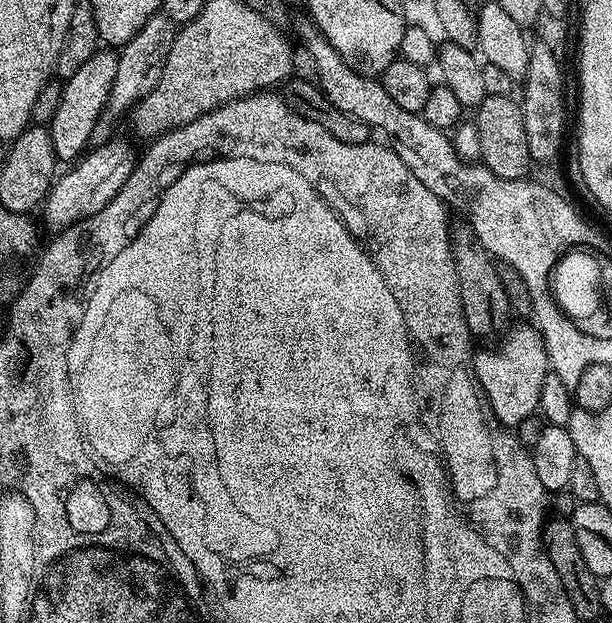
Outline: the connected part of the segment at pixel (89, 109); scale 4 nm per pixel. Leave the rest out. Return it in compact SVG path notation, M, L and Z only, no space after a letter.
M97 49L90 57L90 61L86 61L86 65L82 65L82 69L74 73L74 77L63 80L62 101L58 101L58 113L54 113L50 124L57 160L76 161L85 154L88 138L94 129L94 121L98 121L110 97L110 89L114 85L114 73L118 73L116 57L115 50Z

